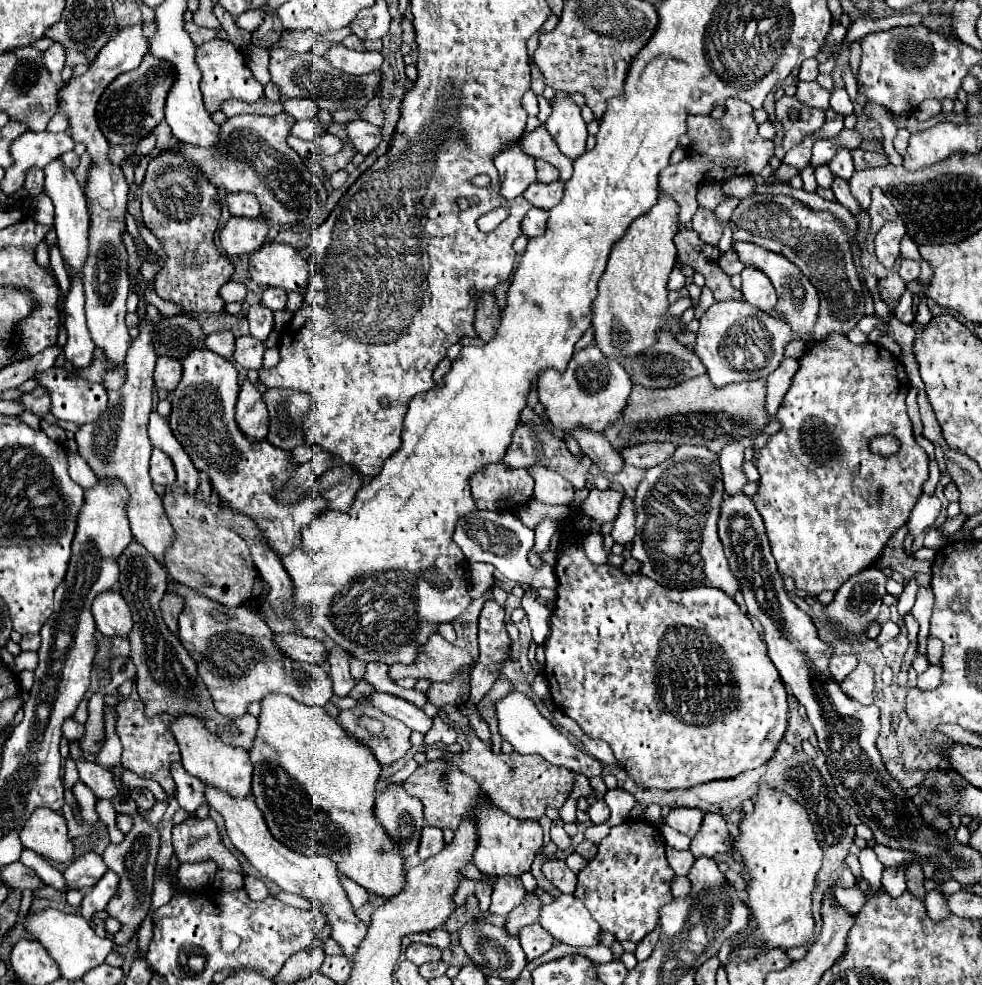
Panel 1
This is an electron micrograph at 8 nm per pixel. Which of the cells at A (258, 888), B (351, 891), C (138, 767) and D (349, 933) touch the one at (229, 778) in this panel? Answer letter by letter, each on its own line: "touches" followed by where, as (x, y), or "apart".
A: apart
B: apart
C: touches (174, 737)
D: touches (227, 792)

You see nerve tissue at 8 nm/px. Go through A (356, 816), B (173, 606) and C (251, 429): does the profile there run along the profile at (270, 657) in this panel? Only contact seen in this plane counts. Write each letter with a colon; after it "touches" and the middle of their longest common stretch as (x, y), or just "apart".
A: touches (293, 699)
B: touches (183, 608)
C: apart

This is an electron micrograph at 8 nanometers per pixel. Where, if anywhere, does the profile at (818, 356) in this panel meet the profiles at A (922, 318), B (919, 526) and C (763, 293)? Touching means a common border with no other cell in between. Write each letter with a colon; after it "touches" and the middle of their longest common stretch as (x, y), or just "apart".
A: apart
B: touches (911, 509)
C: apart

